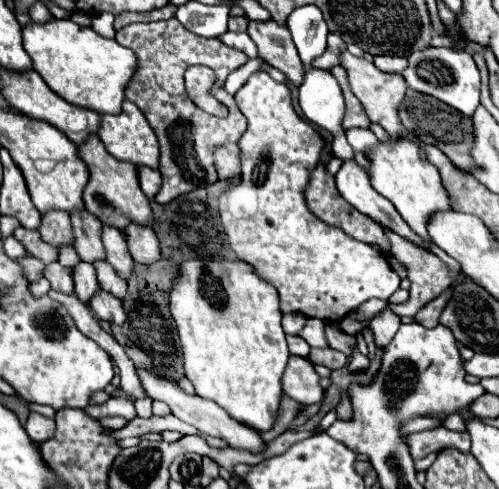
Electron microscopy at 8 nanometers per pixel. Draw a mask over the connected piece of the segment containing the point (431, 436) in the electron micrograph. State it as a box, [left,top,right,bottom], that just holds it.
[408,425,471,460]

